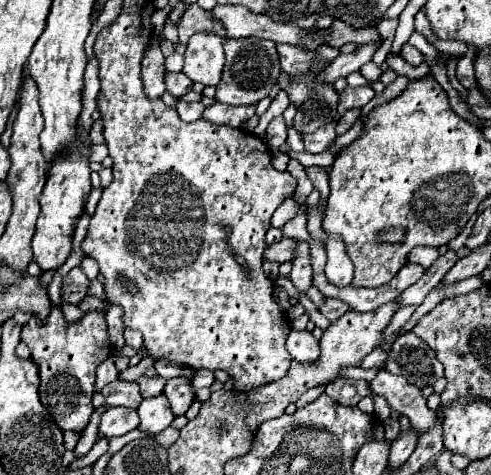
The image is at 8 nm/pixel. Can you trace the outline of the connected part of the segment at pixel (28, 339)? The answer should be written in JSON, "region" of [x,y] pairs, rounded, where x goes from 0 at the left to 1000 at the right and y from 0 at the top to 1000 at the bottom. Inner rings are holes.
{"region":[[[106,646],[94,676],[77,676],[77,667],[69,663],[45,688],[45,718],[61,731],[65,756],[73,760],[77,781],[81,781],[81,844],[86,844],[86,853],[102,865],[102,874],[110,878],[110,886],[118,891],[122,903],[130,903],[130,907],[147,903],[147,907],[163,912],[175,899],[175,891],[183,886],[183,869],[191,865],[191,857],[183,853],[187,827],[191,827],[191,802],[196,802],[191,781],[228,743],[220,701],[216,701],[212,659],[208,655],[179,655],[179,659],[171,659],[171,667],[163,676],[138,680],[126,651]]]}

